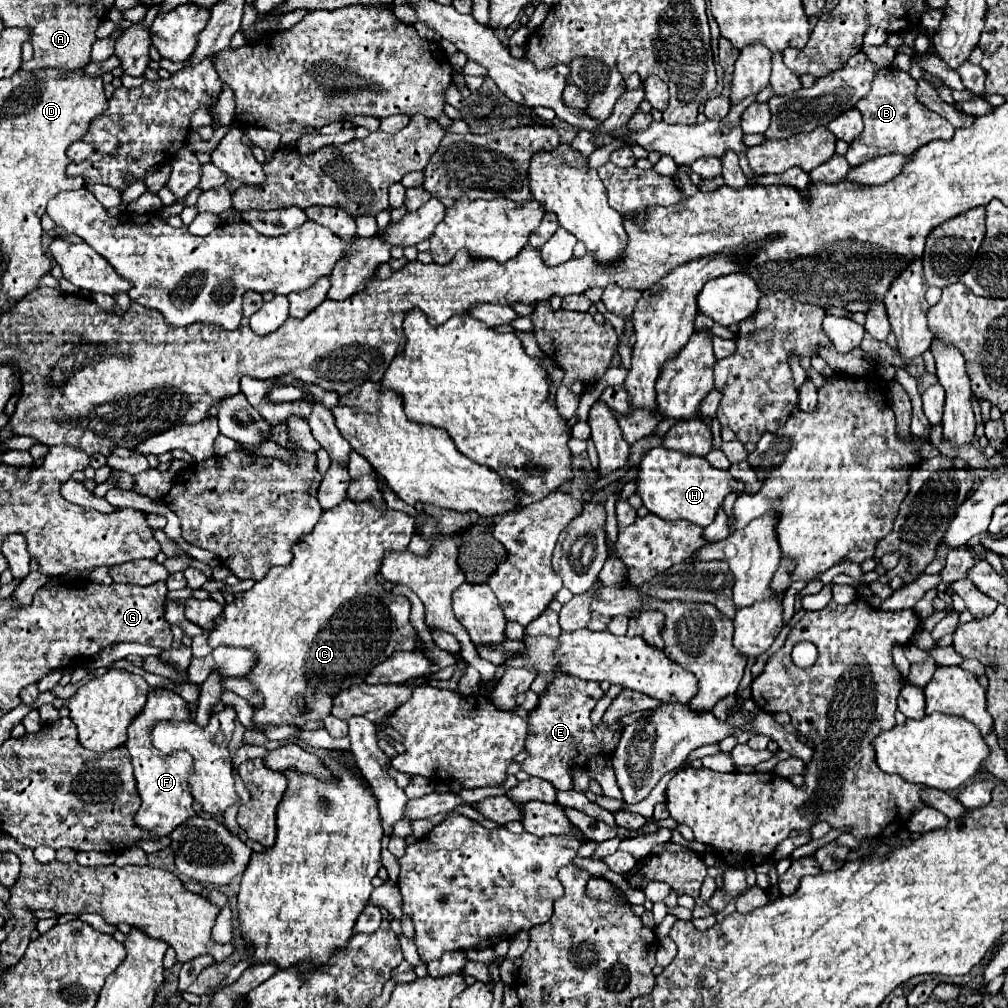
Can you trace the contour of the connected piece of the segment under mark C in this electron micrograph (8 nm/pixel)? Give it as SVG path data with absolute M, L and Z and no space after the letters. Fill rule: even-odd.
M343 500L339 506L331 508L331 510L325 510L317 528L313 528L311 534L303 536L303 540L299 540L299 544L295 544L293 548L293 560L289 566L275 566L267 572L267 576L263 580L259 580L251 590L247 592L239 592L235 594L235 600L231 604L225 606L223 614L217 618L215 626L209 630L209 646L211 648L217 648L217 646L231 646L231 648L247 648L255 654L257 662L255 666L251 668L249 674L245 674L243 678L249 680L251 684L257 686L259 694L263 696L263 704L261 706L255 706L253 708L253 732L261 732L265 734L265 726L293 726L293 728L303 728L305 722L309 720L323 720L331 714L331 706L333 706L333 698L347 690L347 688L353 688L353 686L359 686L361 682L365 682L369 670L375 666L375 664L381 664L383 660L387 660L389 654L393 654L395 650L413 650L415 648L415 630L409 622L409 612L411 612L411 604L407 598L403 596L393 596L391 592L383 590L383 586L377 582L377 570L381 566L381 560L387 552L401 552L407 548L411 536L415 532L415 520L403 512L397 512L397 510L391 510L391 508L375 508L373 504L355 504L355 502L349 502L349 500ZM367 560L371 560L371 576L367 576Z

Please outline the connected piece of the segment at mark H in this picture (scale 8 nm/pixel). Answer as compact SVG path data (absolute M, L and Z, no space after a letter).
M657 446L657 448L651 448L643 454L639 466L637 466L637 478L635 478L635 484L637 484L637 494L641 496L643 500L643 506L657 514L659 518L663 520L689 520L697 526L707 526L713 522L715 518L715 512L719 508L719 504L723 502L723 498L731 492L731 490L737 490L735 486L735 480L729 472L723 472L719 468L713 468L703 456L687 456L683 452L675 452L675 450L667 450L663 446Z

